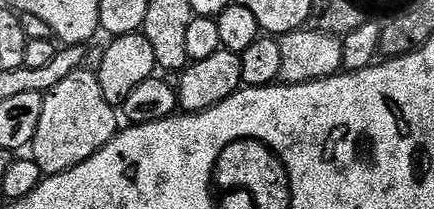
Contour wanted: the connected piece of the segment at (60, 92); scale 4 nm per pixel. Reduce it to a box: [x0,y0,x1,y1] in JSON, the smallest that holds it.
[31,67,119,175]

